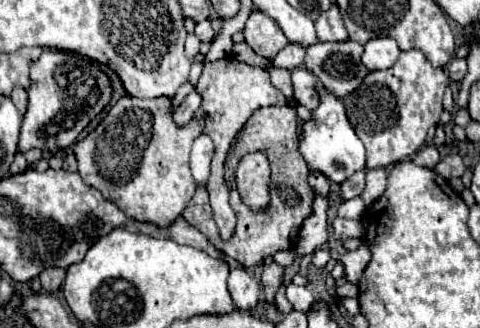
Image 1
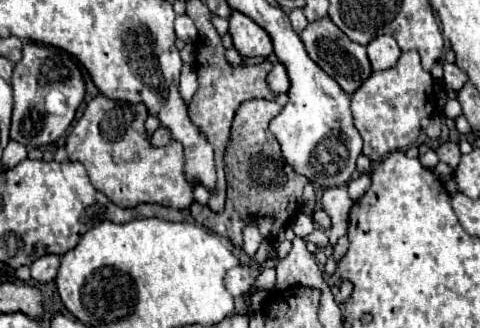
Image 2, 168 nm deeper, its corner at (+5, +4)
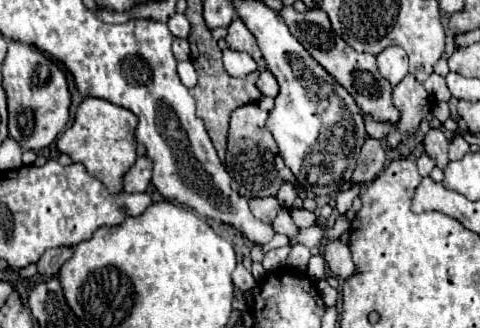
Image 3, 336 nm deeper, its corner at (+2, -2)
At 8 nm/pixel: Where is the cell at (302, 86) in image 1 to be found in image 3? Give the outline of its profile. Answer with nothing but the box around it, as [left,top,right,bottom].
[257,70,279,98]

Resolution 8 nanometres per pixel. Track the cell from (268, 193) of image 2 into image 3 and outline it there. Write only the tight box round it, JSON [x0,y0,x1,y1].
[225,104,299,198]

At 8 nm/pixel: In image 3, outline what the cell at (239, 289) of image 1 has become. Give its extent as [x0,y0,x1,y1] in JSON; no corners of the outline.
[233,262,257,292]

